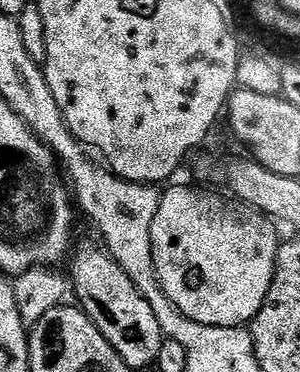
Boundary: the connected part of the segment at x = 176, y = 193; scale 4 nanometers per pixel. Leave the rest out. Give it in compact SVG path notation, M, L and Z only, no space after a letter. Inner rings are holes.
M178 184L162 192L160 210L152 222L158 280L164 294L192 322L240 328L256 318L268 298L280 237L275 221L263 212L202 188Z

